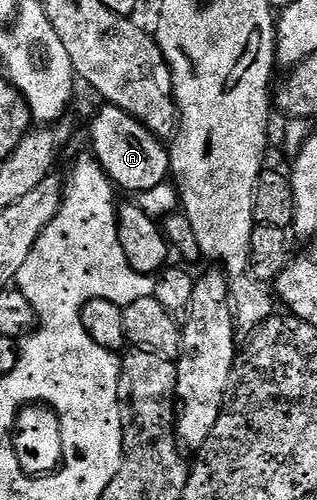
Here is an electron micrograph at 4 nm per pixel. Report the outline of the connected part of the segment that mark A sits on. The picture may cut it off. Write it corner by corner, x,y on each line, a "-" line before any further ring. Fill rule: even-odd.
111,105
101,106
101,111
92,119
92,151
97,163
105,175
121,192
124,191
152,191
160,187
164,182
169,182
172,169
172,157
165,140
159,139
146,125
142,125
134,117
130,117
122,109

